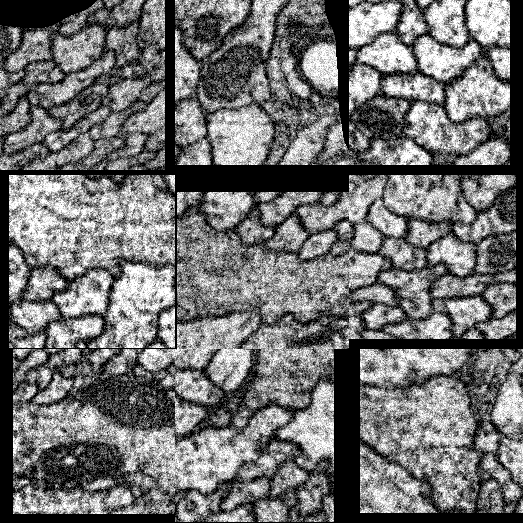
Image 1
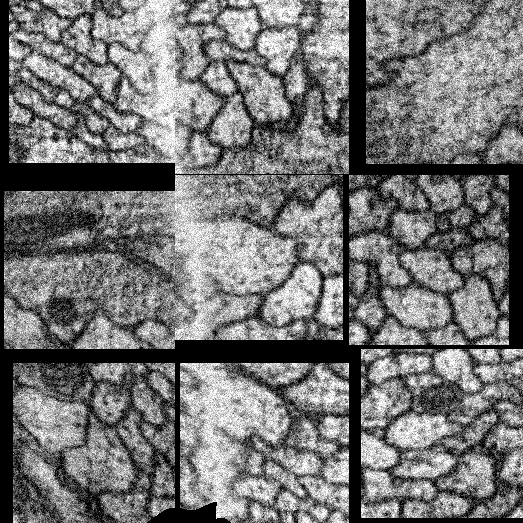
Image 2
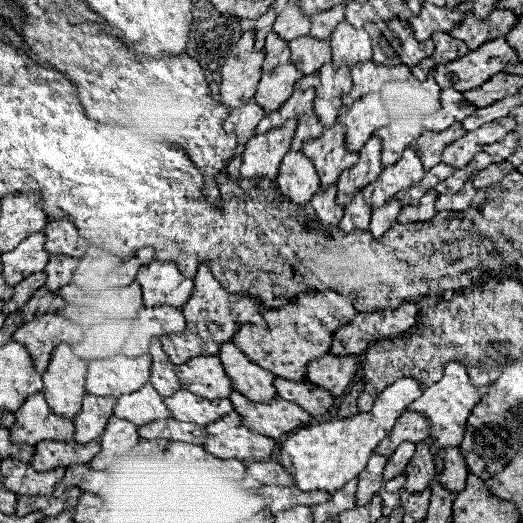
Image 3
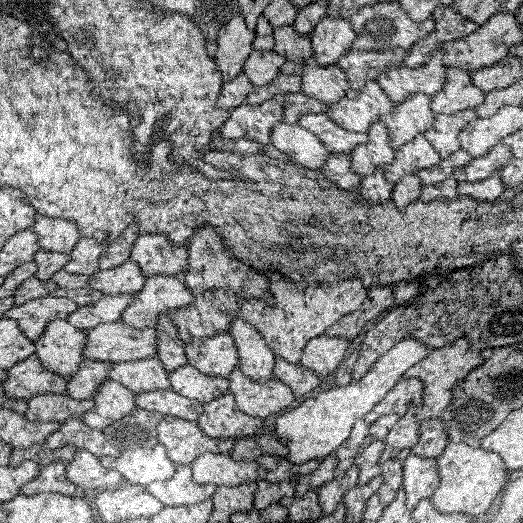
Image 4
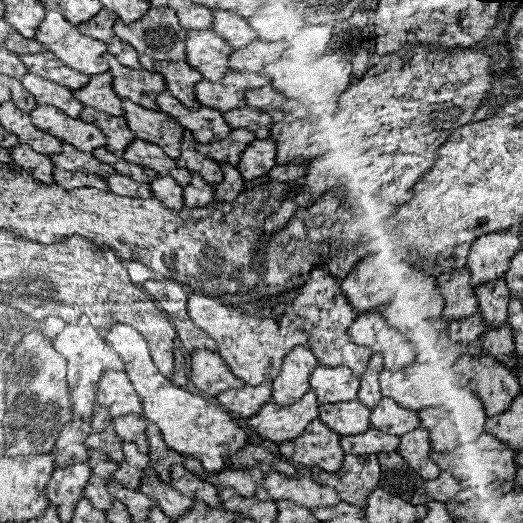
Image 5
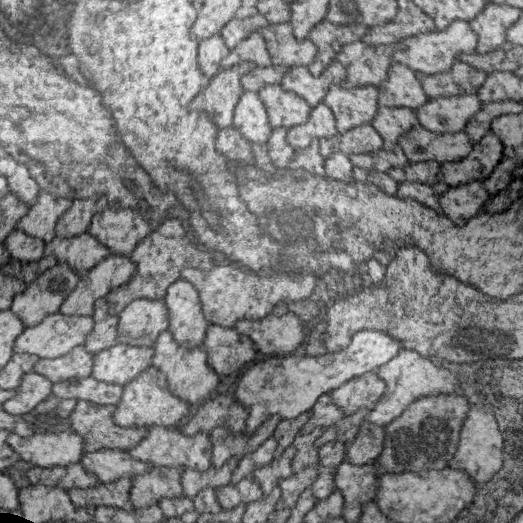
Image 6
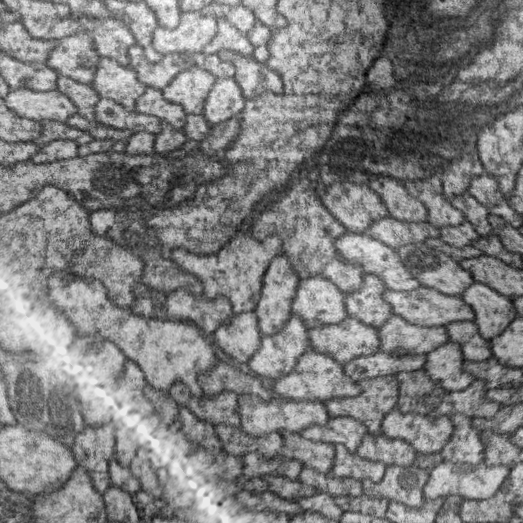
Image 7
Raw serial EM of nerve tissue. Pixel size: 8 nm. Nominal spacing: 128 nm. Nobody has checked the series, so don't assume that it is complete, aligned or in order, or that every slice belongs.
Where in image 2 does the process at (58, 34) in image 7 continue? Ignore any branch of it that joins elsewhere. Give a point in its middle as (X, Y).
(70, 1)

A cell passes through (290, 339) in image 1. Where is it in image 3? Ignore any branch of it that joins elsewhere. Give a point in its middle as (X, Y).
(355, 339)

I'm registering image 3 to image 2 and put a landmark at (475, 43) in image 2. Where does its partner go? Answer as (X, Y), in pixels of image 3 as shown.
(85, 121)

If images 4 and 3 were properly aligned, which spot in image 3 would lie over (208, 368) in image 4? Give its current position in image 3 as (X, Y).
(200, 392)

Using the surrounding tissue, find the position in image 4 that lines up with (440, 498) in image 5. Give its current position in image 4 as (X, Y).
(79, 448)

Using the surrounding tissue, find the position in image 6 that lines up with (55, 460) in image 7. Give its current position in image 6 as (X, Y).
(410, 496)

